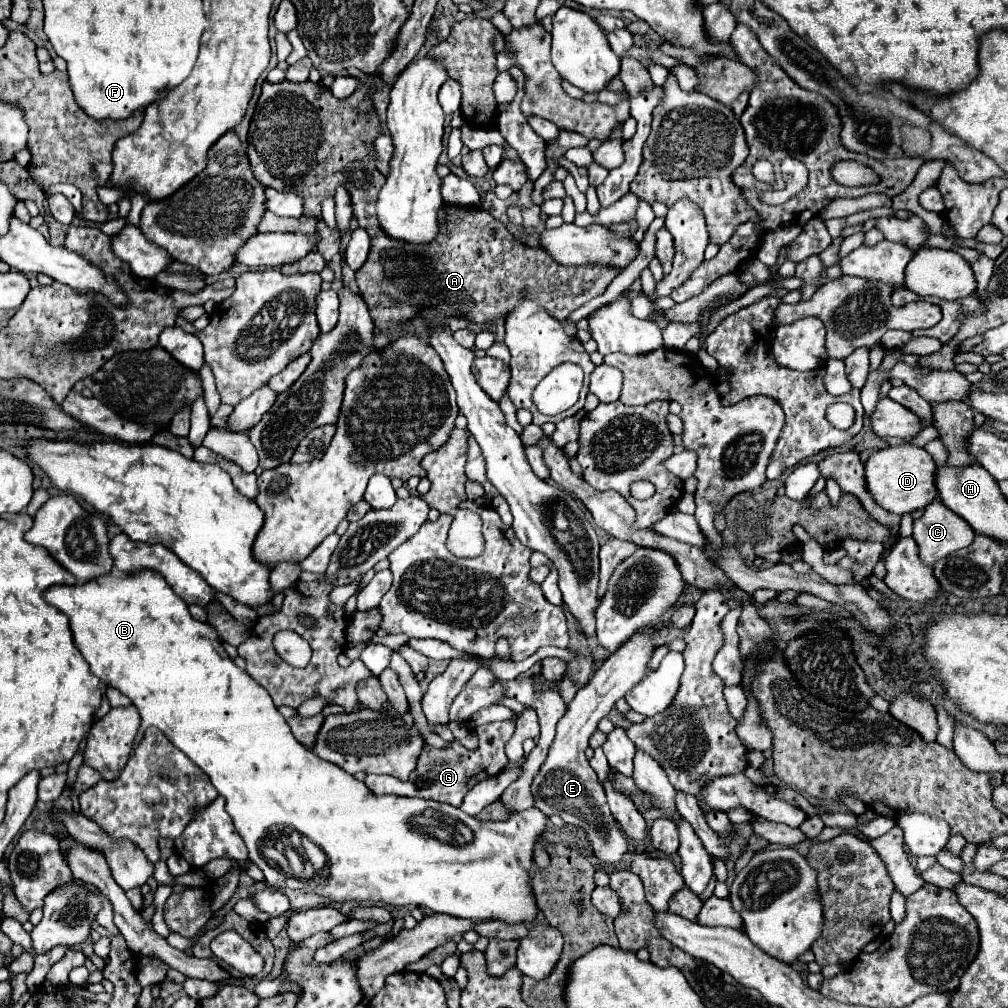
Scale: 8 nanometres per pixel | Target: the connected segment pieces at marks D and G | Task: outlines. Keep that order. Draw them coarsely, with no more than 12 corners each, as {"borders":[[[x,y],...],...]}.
{"borders":[[[888,446],[864,464],[866,490],[894,514],[936,496],[932,456]],[[514,724],[470,728],[458,740],[426,746],[410,780],[366,774],[374,794],[418,796],[460,806],[480,780],[508,764]]]}

